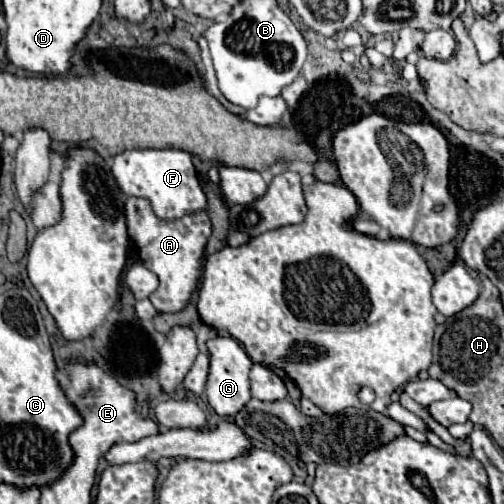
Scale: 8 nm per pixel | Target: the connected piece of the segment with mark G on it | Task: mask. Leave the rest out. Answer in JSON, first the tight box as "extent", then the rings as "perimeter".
{"extent":[206,336,252,416],"perimeter":[[[218,336],[214,340],[208,340],[208,350],[210,350],[210,374],[206,382],[208,404],[218,416],[234,416],[250,400],[248,374],[252,368],[252,360],[244,352],[244,348],[234,338],[228,338],[228,336],[226,338]]]}

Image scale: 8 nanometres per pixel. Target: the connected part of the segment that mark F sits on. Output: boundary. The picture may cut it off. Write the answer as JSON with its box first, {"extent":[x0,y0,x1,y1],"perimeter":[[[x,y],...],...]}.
{"extent":[112,150,206,220],"perimeter":[[[124,150],[112,160],[112,176],[126,196],[146,198],[160,220],[206,210],[206,196],[196,178],[192,156],[184,150]]]}

